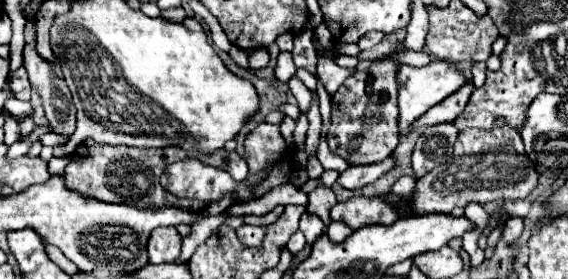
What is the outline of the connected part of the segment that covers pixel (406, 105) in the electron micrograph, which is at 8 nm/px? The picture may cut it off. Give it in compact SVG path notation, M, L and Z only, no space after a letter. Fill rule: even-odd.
M432 61L426 67L400 65L400 73L396 73L396 83L400 85L400 93L398 93L398 109L400 109L398 125L400 125L400 133L406 133L414 125L416 119L420 119L430 107L438 105L448 95L452 95L464 81L466 81L466 77L452 63Z

